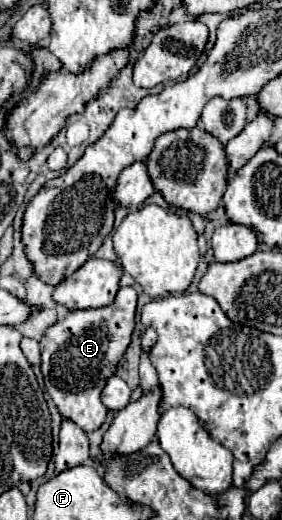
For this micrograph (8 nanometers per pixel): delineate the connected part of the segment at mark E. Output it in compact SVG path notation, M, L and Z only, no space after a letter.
M132 286L120 288L116 300L104 308L96 310L74 310L68 312L62 320L52 324L42 340L42 376L50 398L64 418L70 418L84 432L94 432L106 422L106 406L100 400L100 394L110 376L116 374L126 346L136 324L136 300L138 294Z

